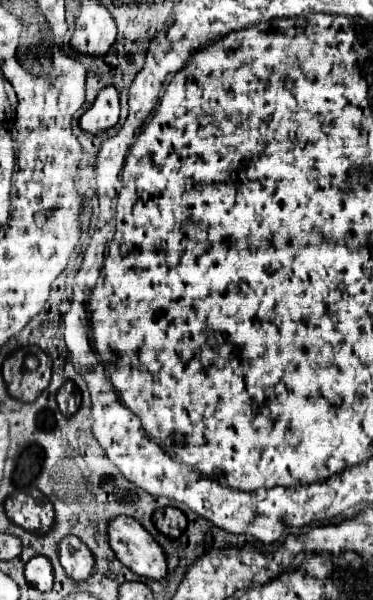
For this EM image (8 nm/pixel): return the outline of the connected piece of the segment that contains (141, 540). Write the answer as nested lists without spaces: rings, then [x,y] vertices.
[[[118,516],[108,526],[110,546],[116,558],[142,578],[162,580],[168,572],[166,554],[146,528],[128,516]]]

